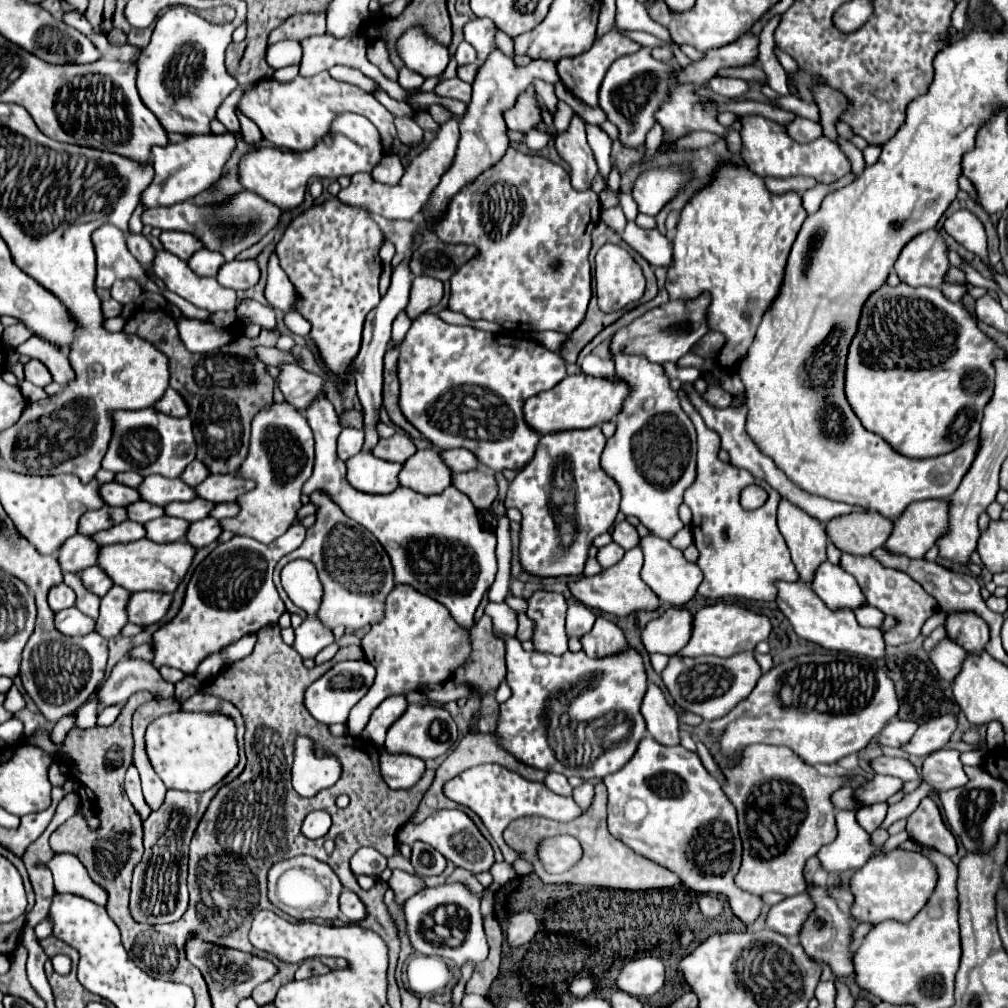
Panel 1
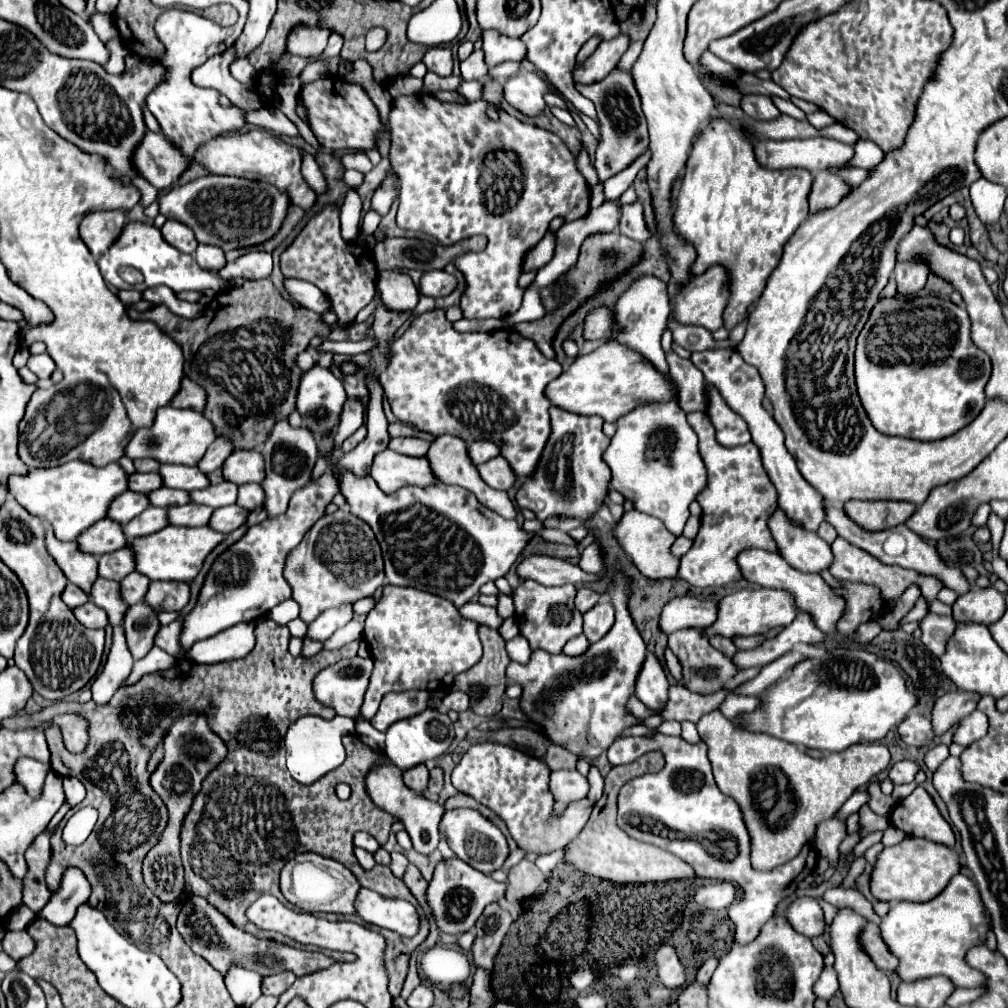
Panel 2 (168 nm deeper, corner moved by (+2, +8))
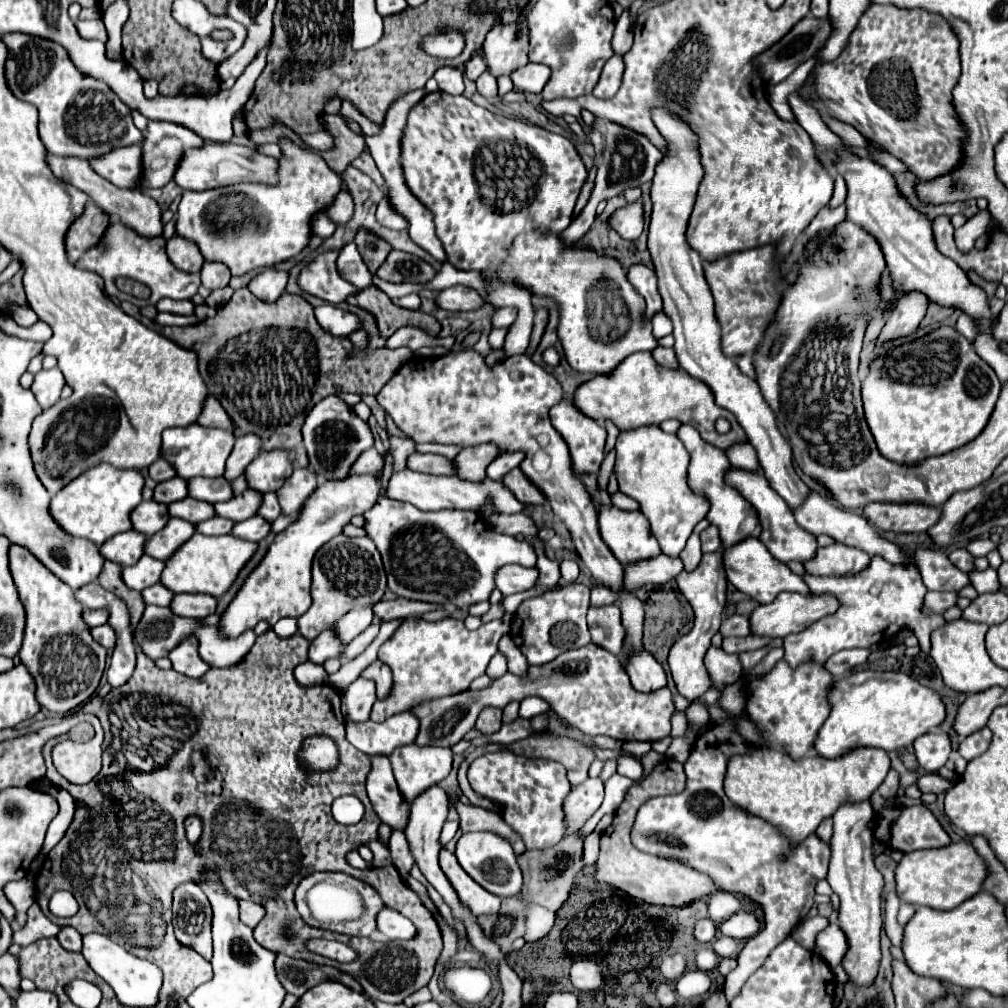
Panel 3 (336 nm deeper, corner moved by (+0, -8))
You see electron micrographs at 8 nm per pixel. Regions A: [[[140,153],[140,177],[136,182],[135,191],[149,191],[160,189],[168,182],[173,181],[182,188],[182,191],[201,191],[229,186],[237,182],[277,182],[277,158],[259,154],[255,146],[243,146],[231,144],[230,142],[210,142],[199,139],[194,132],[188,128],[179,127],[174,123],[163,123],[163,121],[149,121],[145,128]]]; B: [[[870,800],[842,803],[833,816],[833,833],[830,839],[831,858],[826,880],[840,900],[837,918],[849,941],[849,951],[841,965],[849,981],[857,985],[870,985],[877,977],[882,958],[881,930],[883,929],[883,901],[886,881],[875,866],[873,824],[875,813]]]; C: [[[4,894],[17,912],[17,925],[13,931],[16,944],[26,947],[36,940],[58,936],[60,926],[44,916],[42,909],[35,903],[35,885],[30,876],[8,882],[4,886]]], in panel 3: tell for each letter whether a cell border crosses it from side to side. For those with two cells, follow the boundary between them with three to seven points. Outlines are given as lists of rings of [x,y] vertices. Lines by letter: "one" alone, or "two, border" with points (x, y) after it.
A: two, border (204, 141), (199, 146), (188, 148), (178, 158), (177, 165), (172, 174), (172, 180)
B: one
C: two, border (35, 903), (25, 912), (26, 920), (23, 925), (16, 928)

